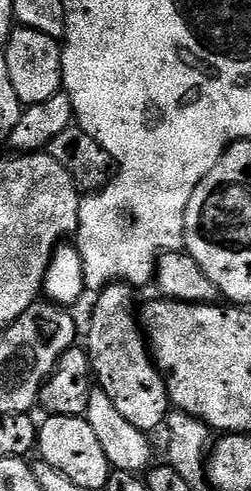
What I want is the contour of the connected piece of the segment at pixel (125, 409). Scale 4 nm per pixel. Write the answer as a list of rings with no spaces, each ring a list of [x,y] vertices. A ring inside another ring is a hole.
[[[111,284],[97,295],[98,303],[95,304],[94,311],[90,314],[90,331],[86,334],[84,346],[90,356],[90,366],[94,369],[97,389],[108,392],[108,397],[112,400],[112,404],[116,404],[116,408],[120,411],[120,416],[124,416],[124,420],[128,420],[128,424],[132,424],[132,428],[136,428],[143,432],[151,432],[150,430],[158,430],[161,426],[163,429],[164,423],[171,413],[172,403],[170,401],[170,393],[166,387],[165,377],[162,371],[158,369],[156,363],[154,363],[154,356],[150,352],[148,339],[144,333],[144,327],[140,321],[139,315],[136,313],[136,306],[134,310],[134,294],[135,291],[125,284]]]

